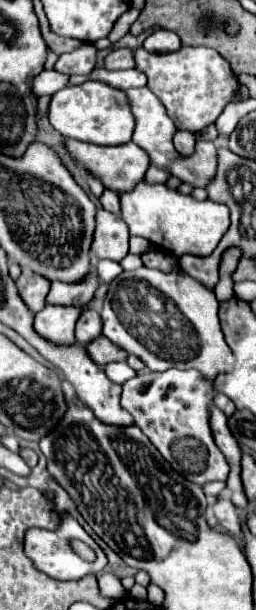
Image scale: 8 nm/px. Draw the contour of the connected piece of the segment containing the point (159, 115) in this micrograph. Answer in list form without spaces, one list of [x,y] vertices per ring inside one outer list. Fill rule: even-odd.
[[[148,87],[132,89],[126,97],[128,97],[130,111],[136,119],[132,141],[148,153],[150,163],[160,167],[160,169],[166,169],[172,177],[178,177],[182,183],[190,183],[194,187],[206,187],[210,183],[210,179],[214,177],[214,173],[216,173],[216,145],[210,143],[210,141],[196,141],[196,151],[190,157],[182,157],[172,145],[174,123],[166,115],[166,109],[158,101],[158,97],[154,93],[150,93]]]

